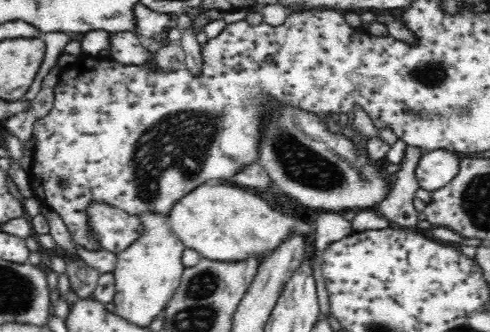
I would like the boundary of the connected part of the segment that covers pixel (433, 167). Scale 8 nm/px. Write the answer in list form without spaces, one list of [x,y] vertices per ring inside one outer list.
[[[447,149],[425,151],[415,171],[420,187],[430,192],[445,187],[461,171],[458,154]]]

